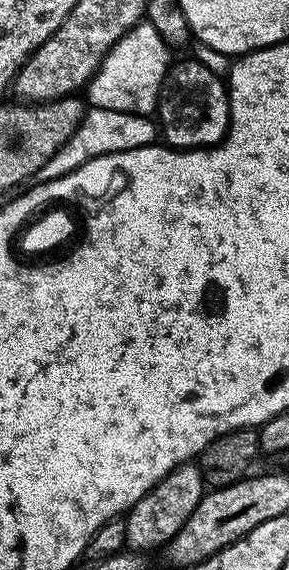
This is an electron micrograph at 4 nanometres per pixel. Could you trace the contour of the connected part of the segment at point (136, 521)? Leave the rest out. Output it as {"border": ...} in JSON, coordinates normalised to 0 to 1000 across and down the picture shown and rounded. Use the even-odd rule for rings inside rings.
{"border":[[[664,809],[633,812],[574,835],[561,846],[536,849],[457,895],[443,896],[433,918],[433,949],[450,967],[512,968],[540,958],[567,960],[599,949],[616,933],[647,919],[661,898],[689,884],[696,872],[716,863],[716,847],[692,816]]]}

